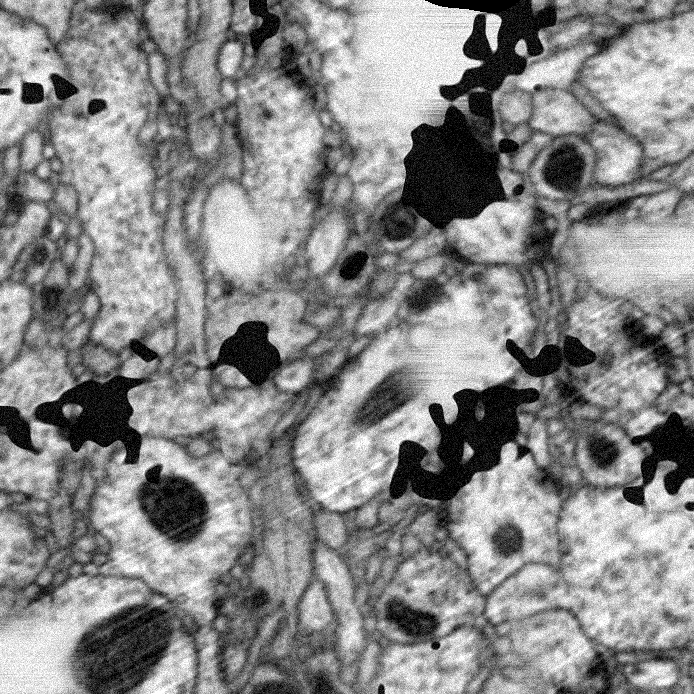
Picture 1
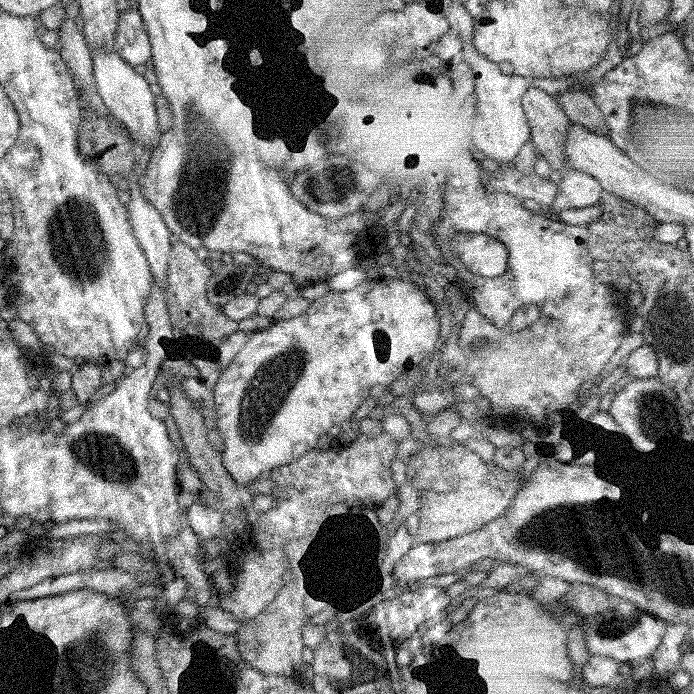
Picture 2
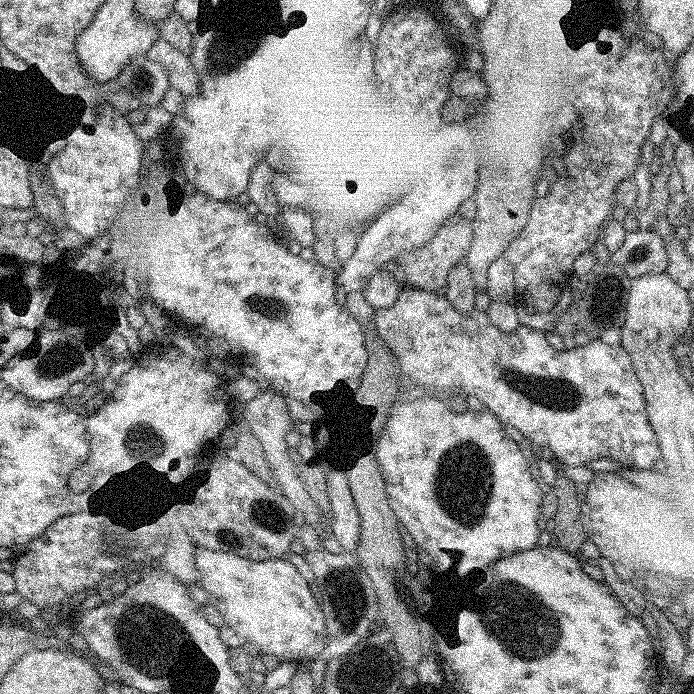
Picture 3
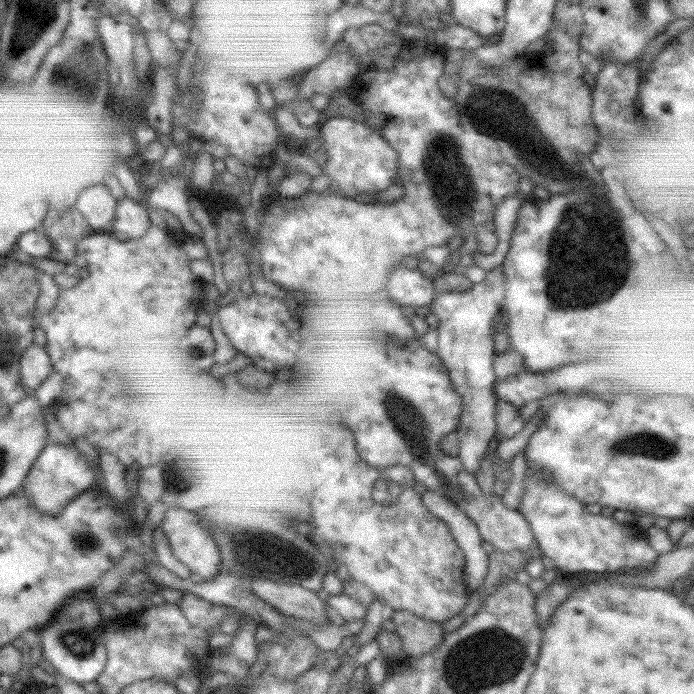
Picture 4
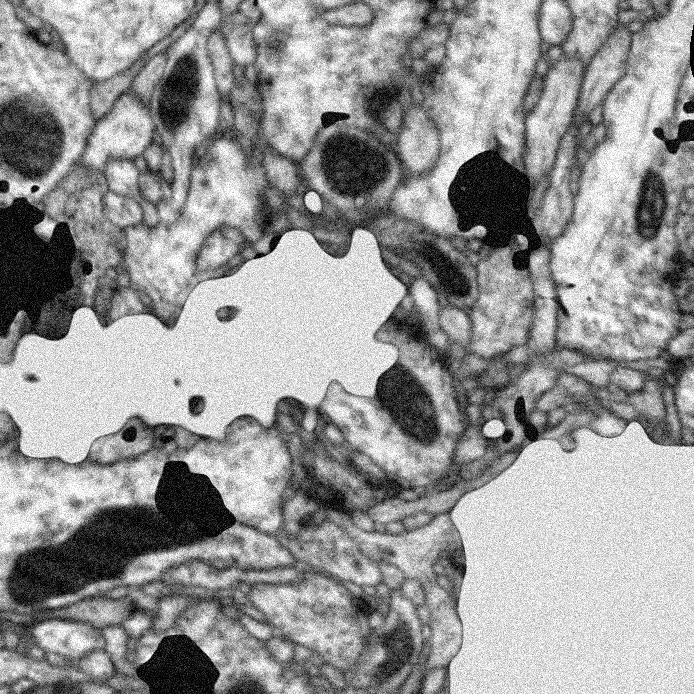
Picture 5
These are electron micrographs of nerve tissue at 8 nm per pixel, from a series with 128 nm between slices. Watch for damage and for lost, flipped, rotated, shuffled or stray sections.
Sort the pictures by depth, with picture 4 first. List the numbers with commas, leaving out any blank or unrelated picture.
4, 2, 5, 1, 3

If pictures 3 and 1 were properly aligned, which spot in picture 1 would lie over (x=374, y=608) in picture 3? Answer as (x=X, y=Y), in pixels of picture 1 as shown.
(x=283, y=640)

